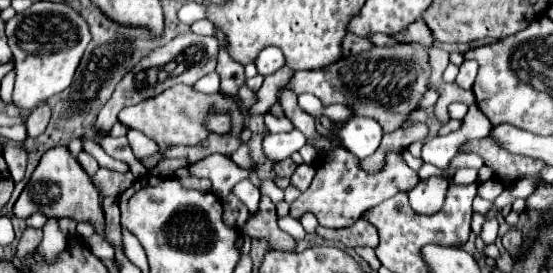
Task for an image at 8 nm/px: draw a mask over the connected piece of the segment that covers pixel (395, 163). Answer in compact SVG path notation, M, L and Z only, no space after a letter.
M334 147L326 153L322 153L322 161L314 163L316 175L310 183L310 187L290 205L290 215L292 217L300 217L302 213L310 211L316 215L318 223L322 227L330 227L330 229L340 229L340 227L350 227L354 221L360 219L360 215L368 209L372 209L374 205L380 205L382 201L394 197L400 191L410 191L414 189L414 185L418 185L418 173L412 171L400 153L390 151L386 155L386 163L378 173L366 173L358 159L346 151L344 147Z

